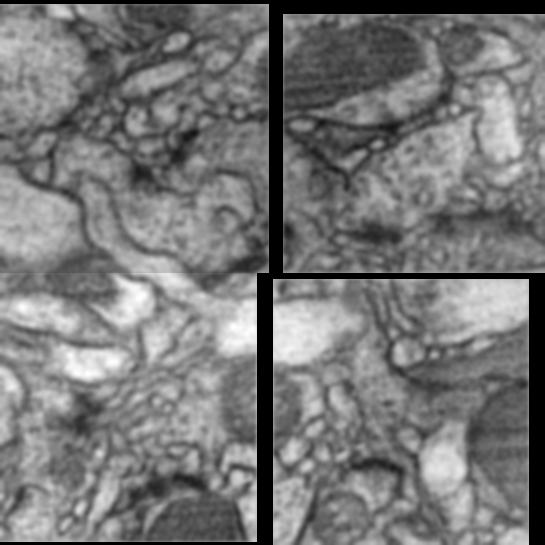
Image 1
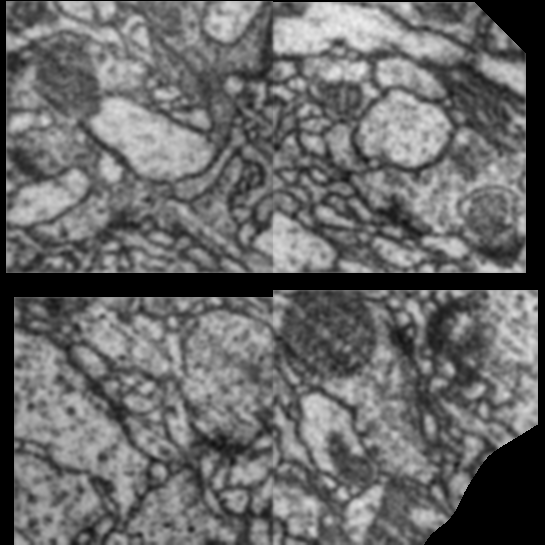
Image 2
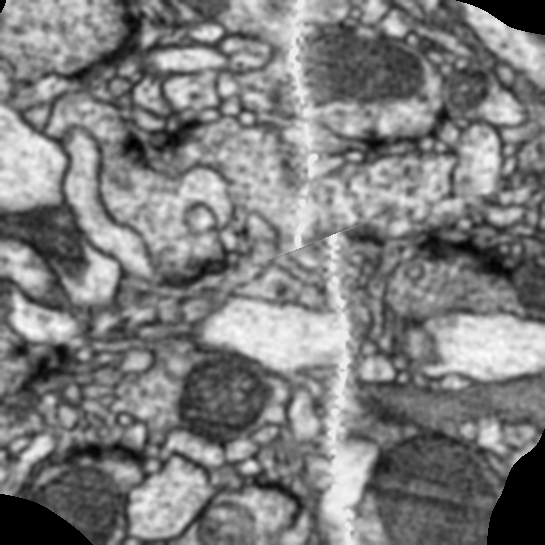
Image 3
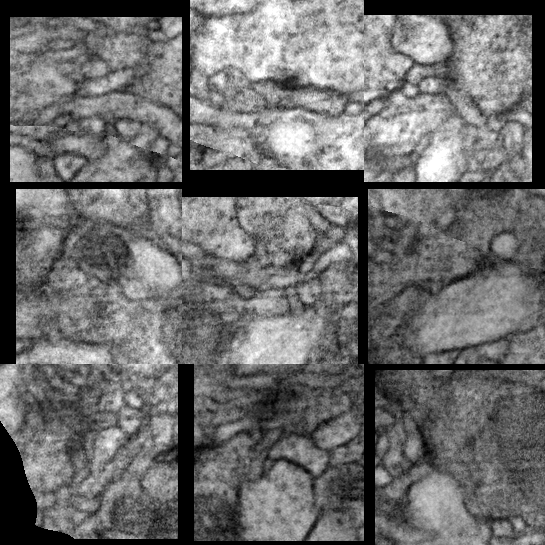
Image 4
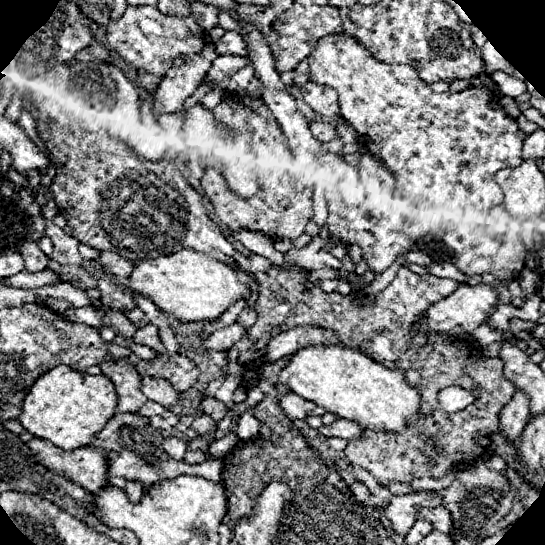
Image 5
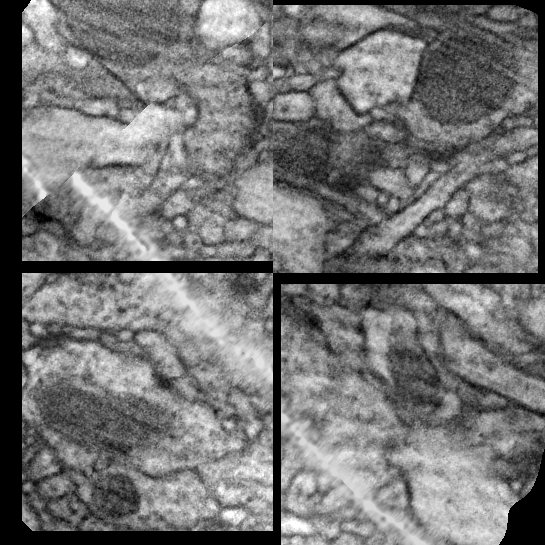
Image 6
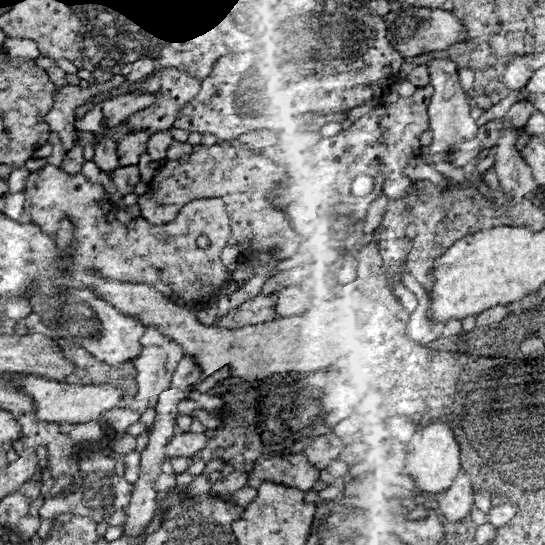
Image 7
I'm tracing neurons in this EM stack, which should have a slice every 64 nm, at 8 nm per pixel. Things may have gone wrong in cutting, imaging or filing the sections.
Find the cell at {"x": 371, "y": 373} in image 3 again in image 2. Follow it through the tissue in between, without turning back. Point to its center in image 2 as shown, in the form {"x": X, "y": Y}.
{"x": 198, "y": 116}

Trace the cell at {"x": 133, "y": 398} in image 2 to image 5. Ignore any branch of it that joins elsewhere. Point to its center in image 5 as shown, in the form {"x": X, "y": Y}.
{"x": 323, "y": 132}

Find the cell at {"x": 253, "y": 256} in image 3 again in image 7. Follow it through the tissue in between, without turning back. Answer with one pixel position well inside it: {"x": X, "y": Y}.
{"x": 282, "y": 281}

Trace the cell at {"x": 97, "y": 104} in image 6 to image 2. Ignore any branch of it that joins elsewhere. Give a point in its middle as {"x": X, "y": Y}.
{"x": 168, "y": 93}

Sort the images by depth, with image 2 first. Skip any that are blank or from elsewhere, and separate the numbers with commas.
2, 5, 4, 6, 7, 1, 3

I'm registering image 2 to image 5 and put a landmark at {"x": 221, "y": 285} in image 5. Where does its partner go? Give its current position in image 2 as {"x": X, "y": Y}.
{"x": 267, "y": 243}

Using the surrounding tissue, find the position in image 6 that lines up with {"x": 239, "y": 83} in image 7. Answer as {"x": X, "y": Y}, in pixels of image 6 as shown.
{"x": 165, "y": 448}

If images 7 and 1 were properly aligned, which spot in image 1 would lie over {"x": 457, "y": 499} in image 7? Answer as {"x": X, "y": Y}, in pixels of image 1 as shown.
{"x": 462, "y": 517}

